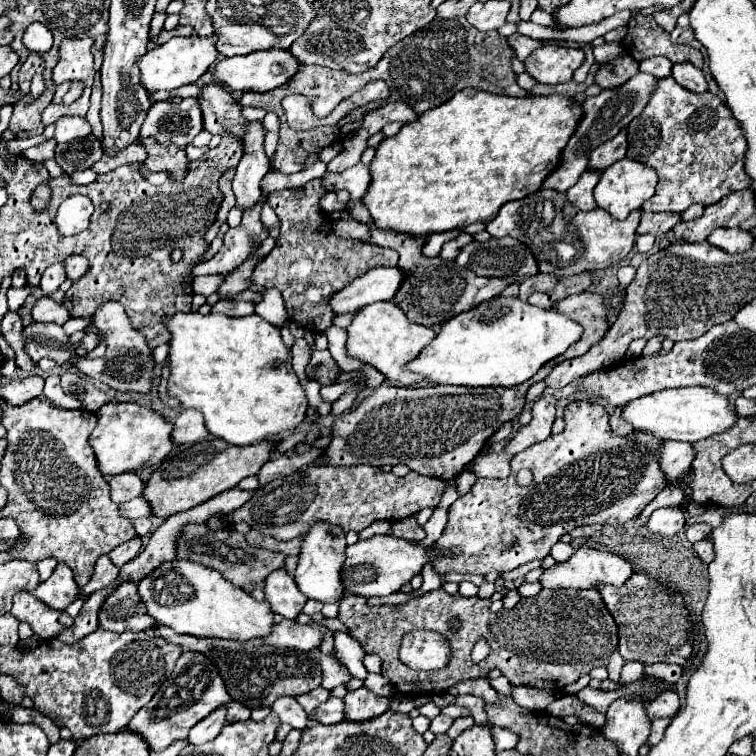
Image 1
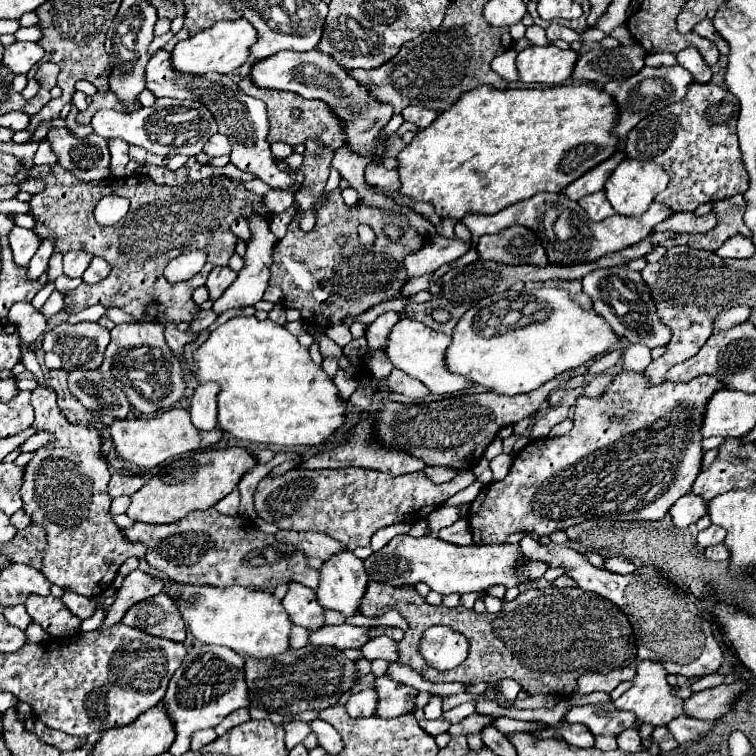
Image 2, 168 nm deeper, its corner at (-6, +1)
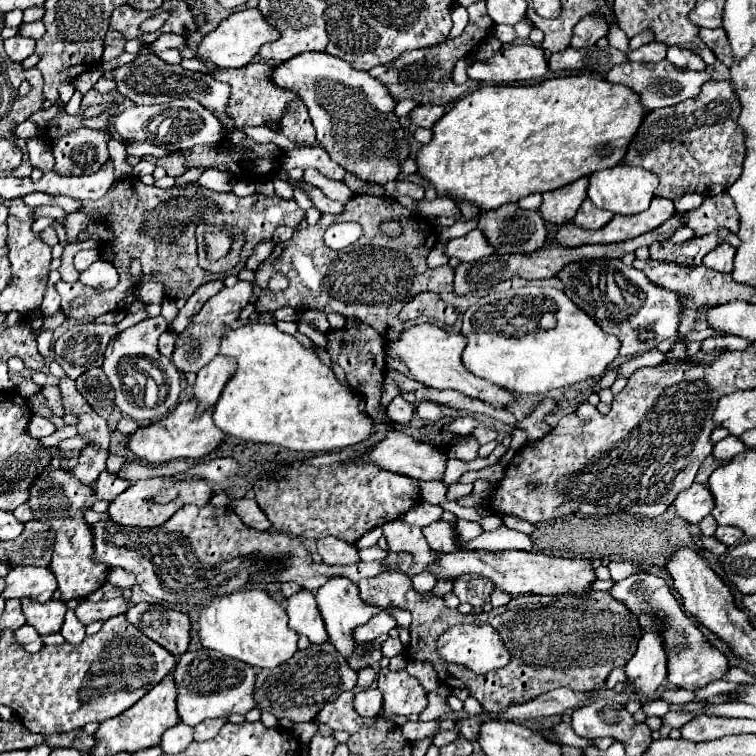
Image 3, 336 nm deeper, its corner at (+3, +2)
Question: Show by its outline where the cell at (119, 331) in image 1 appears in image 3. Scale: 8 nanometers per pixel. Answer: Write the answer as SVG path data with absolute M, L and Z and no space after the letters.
M162 316L146 318L136 326L116 334L104 354L102 370L116 392L116 406L124 412L124 416L130 416L138 422L160 420L178 402L180 372L170 358L164 358L158 352L158 338L166 328L168 322Z

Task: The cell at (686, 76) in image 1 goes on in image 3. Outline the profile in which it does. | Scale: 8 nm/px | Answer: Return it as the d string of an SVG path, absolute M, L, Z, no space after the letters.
M678 46L668 48L666 60L670 64L674 64L676 68L688 68L688 70L696 70L696 72L706 68L706 64L702 62L702 58L698 54L690 52L690 50L684 50L684 48L678 48Z

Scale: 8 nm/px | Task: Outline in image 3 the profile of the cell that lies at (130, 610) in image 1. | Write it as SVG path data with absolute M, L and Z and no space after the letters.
M140 602L126 612L126 620L174 656L180 656L188 648L190 620L182 612L166 610L160 604Z

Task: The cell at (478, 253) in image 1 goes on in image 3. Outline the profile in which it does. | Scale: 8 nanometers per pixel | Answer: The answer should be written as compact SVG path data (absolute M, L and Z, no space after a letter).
M504 204L498 210L488 210L482 214L478 228L484 232L488 244L496 250L496 254L532 254L540 250L546 242L546 228L540 212L522 210L516 204Z

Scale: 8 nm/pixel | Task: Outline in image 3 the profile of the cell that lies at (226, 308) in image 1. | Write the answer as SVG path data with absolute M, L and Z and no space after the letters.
M166 330L162 336L160 336L160 340L158 340L158 350L160 350L160 354L162 356L172 356L172 352L174 352L174 346L176 346L176 332L172 332L172 330Z

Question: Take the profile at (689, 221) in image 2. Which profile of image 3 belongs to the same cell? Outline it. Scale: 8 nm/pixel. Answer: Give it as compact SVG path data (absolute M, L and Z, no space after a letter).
M726 192L710 196L702 202L700 208L676 216L684 216L684 224L692 228L696 236L710 234L718 228L728 228L730 232L738 232L738 212L734 208L732 198Z

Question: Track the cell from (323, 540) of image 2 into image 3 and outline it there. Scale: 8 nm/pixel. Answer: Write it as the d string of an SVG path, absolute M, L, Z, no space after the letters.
M332 536L316 540L316 548L324 564L356 564L358 562L356 546L350 546L344 540L338 540Z

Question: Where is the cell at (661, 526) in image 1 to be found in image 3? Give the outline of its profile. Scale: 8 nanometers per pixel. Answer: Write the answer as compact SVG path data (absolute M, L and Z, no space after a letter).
M692 484L690 488L682 490L676 500L674 500L674 508L678 518L698 524L704 516L708 516L714 508L714 500L712 494L708 492L706 486L702 484Z

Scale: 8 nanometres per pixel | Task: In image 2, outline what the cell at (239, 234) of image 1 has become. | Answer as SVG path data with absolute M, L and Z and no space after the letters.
M217 267L213 269L213 273L209 273L209 279L205 283L205 287L209 289L209 301L215 301L223 295L223 291L235 281L237 273L233 273L229 267Z

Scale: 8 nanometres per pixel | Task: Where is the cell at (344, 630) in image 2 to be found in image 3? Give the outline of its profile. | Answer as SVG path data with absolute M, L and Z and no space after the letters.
M380 612L372 620L368 620L368 624L362 624L360 628L356 628L352 638L356 638L358 644L364 644L368 640L378 638L380 634L388 634L394 626L396 626L396 620L388 612Z

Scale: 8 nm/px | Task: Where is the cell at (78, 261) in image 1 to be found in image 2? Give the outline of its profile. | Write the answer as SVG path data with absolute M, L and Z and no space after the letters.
M95 257L91 261L91 265L89 265L89 269L83 273L83 281L89 283L89 285L99 283L101 279L105 279L109 275L109 271L111 271L109 269L109 263L105 259L101 259L101 257Z

